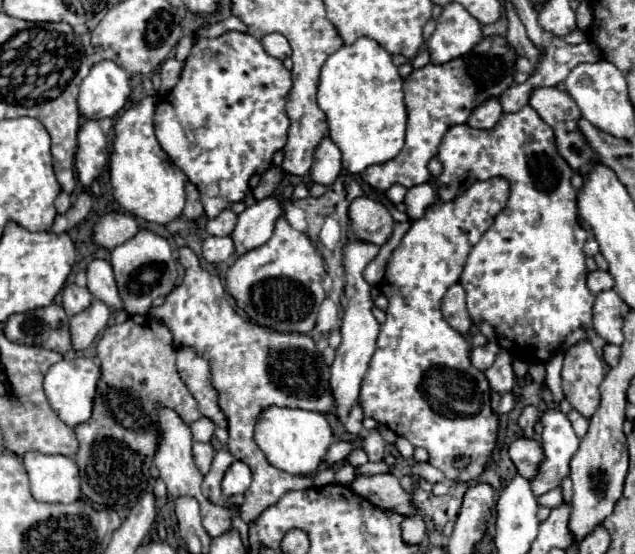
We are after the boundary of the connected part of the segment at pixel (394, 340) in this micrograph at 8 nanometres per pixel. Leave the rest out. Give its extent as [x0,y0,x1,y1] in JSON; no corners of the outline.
[360,178,510,482]

